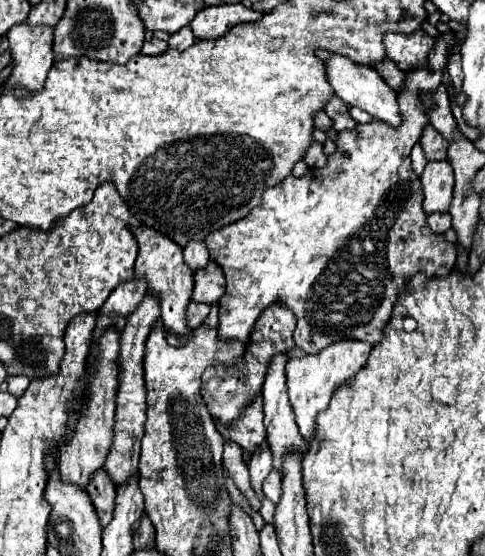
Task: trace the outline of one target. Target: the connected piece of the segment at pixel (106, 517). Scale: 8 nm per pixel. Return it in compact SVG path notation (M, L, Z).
M106 470L98 472L98 476L94 476L94 484L90 484L88 496L90 496L90 500L94 500L94 506L98 508L98 516L102 520L102 526L110 524L110 520L114 516L116 488L110 482L110 478L106 476Z

